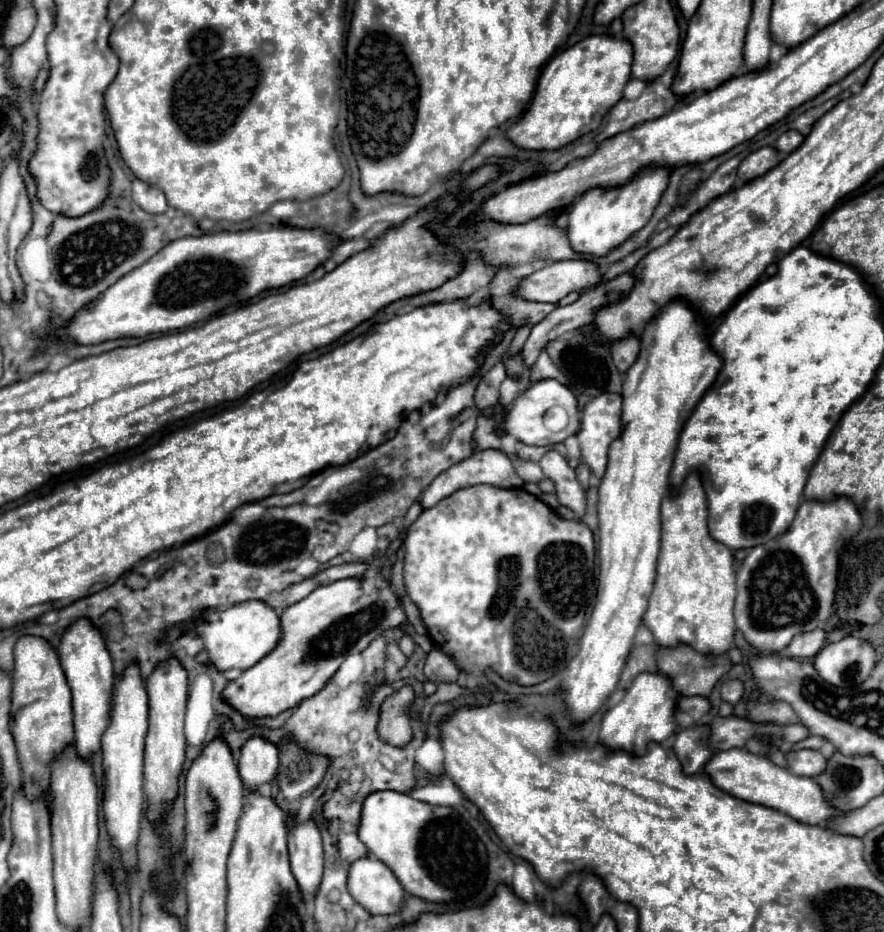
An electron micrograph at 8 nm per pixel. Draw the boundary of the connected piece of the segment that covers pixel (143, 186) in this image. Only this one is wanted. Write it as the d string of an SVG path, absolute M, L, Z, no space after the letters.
M141 179L133 181L133 201L147 213L165 213L169 207L163 191Z

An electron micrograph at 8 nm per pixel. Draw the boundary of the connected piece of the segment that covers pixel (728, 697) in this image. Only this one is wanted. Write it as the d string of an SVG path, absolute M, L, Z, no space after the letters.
M739 679L721 683L721 699L727 703L737 703L743 695L743 683Z

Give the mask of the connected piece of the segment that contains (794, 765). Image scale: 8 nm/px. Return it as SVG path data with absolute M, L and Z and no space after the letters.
M813 749L785 753L785 757L789 763L789 771L801 777L815 777L823 773L823 769L827 767L827 759L819 751L813 751Z

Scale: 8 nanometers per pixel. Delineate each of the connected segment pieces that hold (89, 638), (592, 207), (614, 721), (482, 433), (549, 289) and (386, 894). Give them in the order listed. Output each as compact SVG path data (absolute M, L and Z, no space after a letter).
M79 619L65 631L57 653L73 695L75 749L79 749L79 757L93 759L93 755L101 749L101 737L111 719L109 713L111 713L111 699L113 699L113 685L115 685L111 655L107 653L99 629L93 627L89 619Z
M649 167L643 169L633 181L623 187L613 189L591 189L587 191L569 211L569 227L567 237L575 253L605 257L611 249L619 247L633 233L643 229L651 219L665 187L669 181L669 171L665 167Z
M641 673L625 691L625 697L621 699L621 703L617 703L613 709L609 709L603 715L603 723L599 731L599 745L611 751L619 749L625 753L643 755L649 743L667 741L675 733L675 727L677 727L677 721L675 721L677 695L671 695L669 691L671 691L671 681L667 677Z
M479 417L479 421L477 421L477 431L475 431L475 445L477 445L477 451L481 451L481 449L499 449L506 453L510 454L510 436L505 437L497 437L495 433L493 433L493 419L487 419L487 417Z
M555 261L523 277L515 289L515 295L523 297L525 301L557 303L567 293L595 287L599 281L601 271L589 261Z
M373 855L351 865L349 893L371 915L395 915L405 901L405 891L393 871Z

